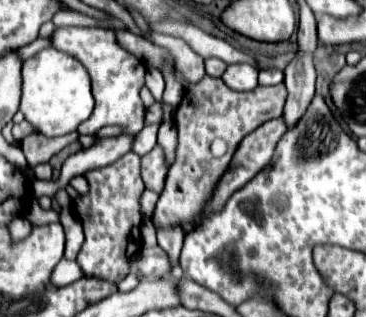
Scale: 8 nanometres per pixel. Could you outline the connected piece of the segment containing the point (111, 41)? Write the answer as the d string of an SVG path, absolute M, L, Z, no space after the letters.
M61 27L53 37L55 49L73 55L89 73L91 89L95 97L95 109L87 121L79 125L81 135L95 135L105 125L123 125L129 133L139 133L143 129L145 107L139 97L141 87L145 85L145 64L129 51L125 51L113 31L109 29L89 29L89 27Z

